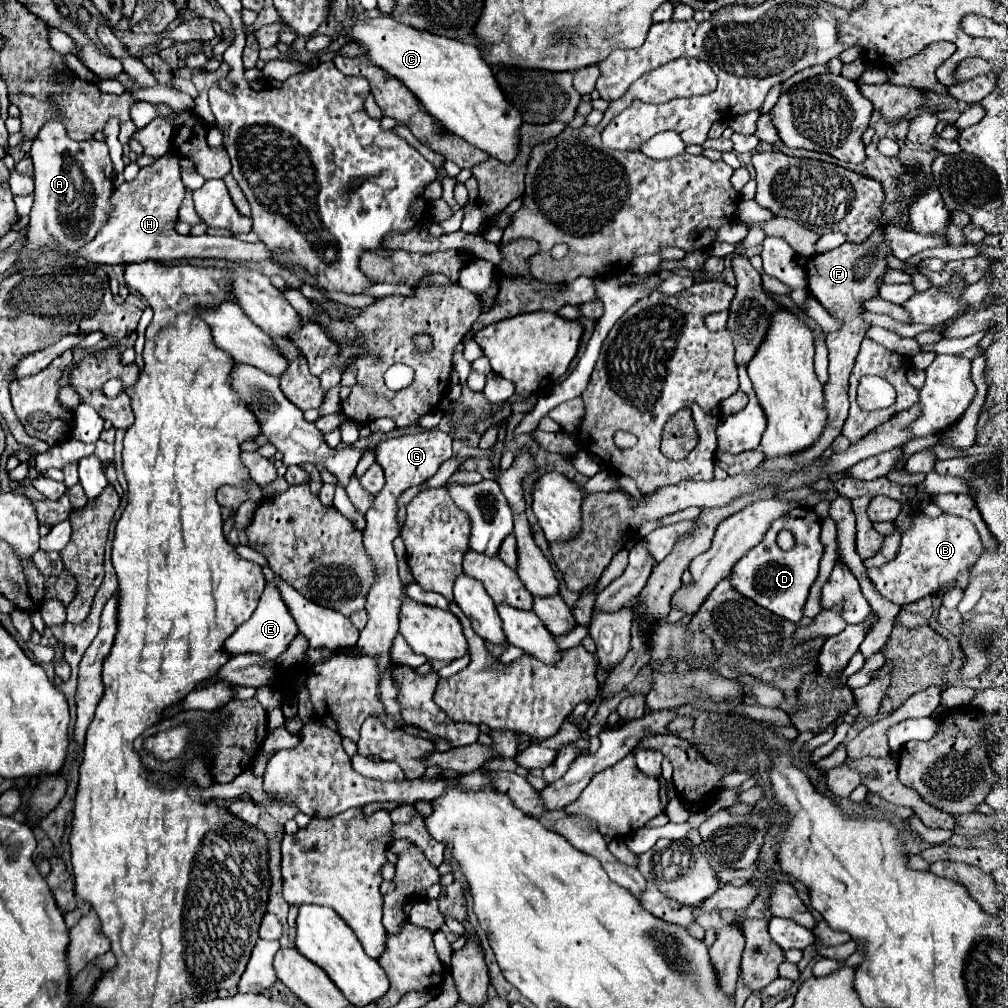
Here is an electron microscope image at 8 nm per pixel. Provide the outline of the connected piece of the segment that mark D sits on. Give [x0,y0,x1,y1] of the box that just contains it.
[730,508,822,622]

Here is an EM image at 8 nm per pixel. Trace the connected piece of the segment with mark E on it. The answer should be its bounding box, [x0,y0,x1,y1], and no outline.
[224,588,298,660]

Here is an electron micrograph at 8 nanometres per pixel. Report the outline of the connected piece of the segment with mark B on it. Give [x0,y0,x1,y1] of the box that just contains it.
[868,512,984,600]

